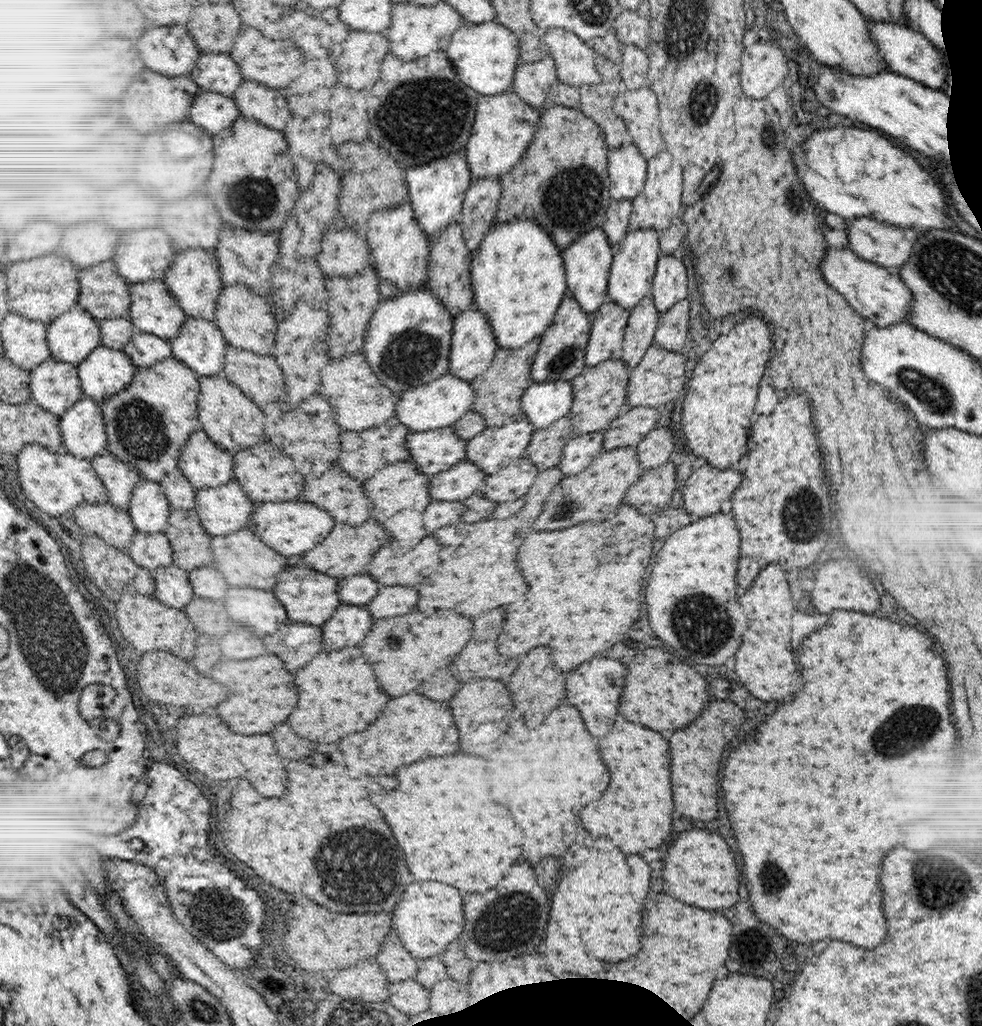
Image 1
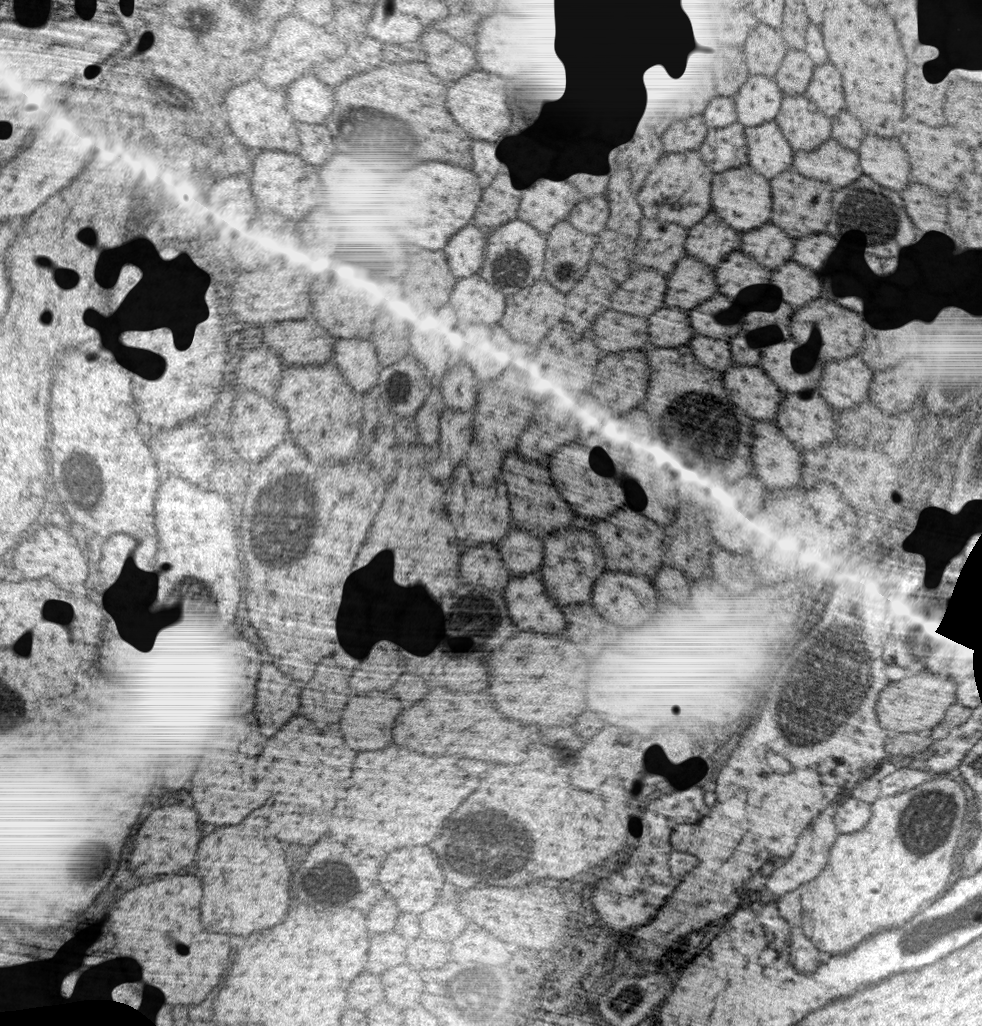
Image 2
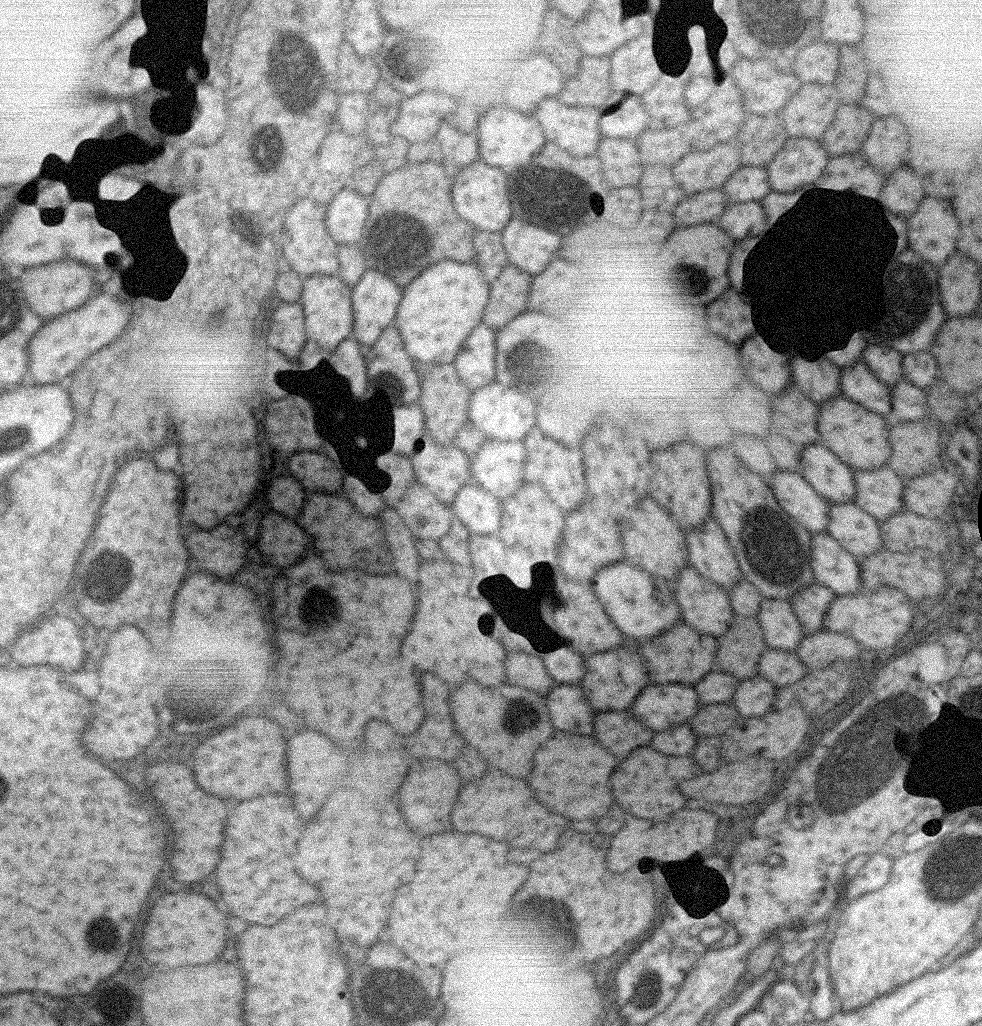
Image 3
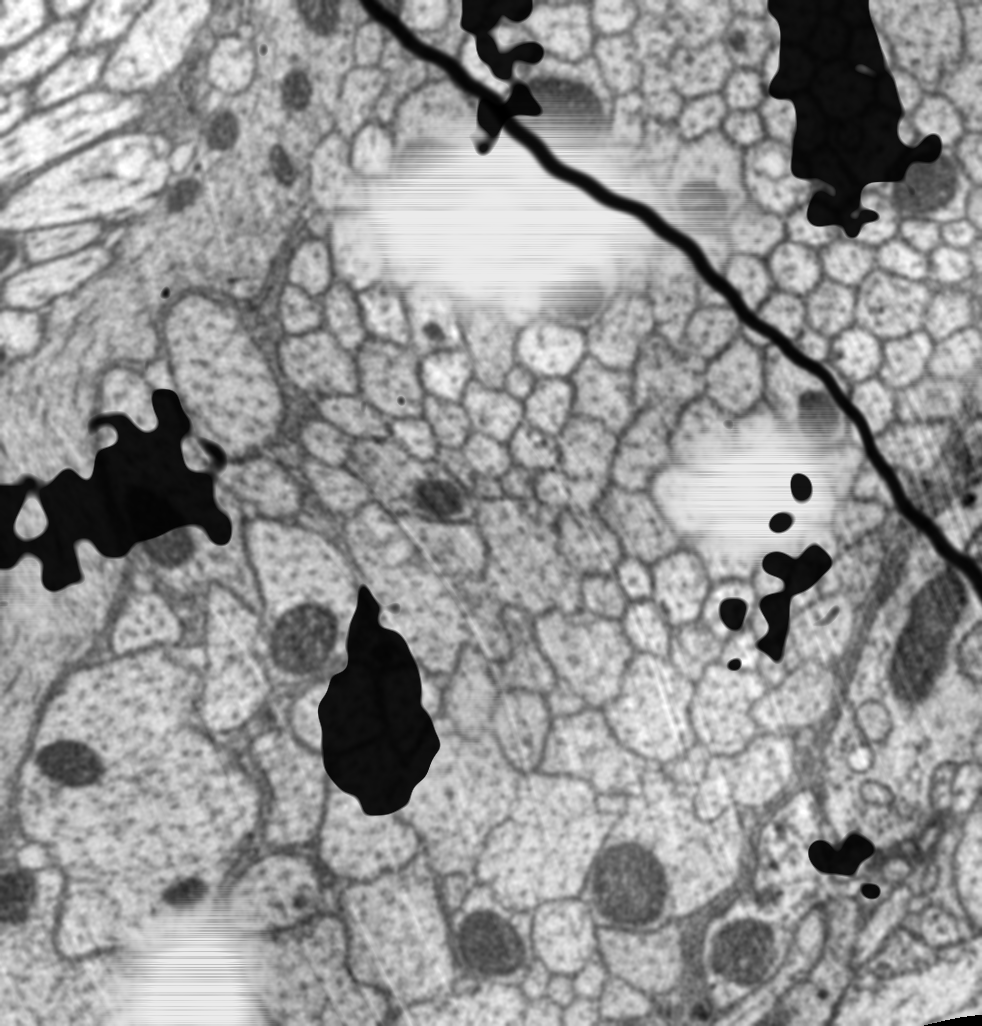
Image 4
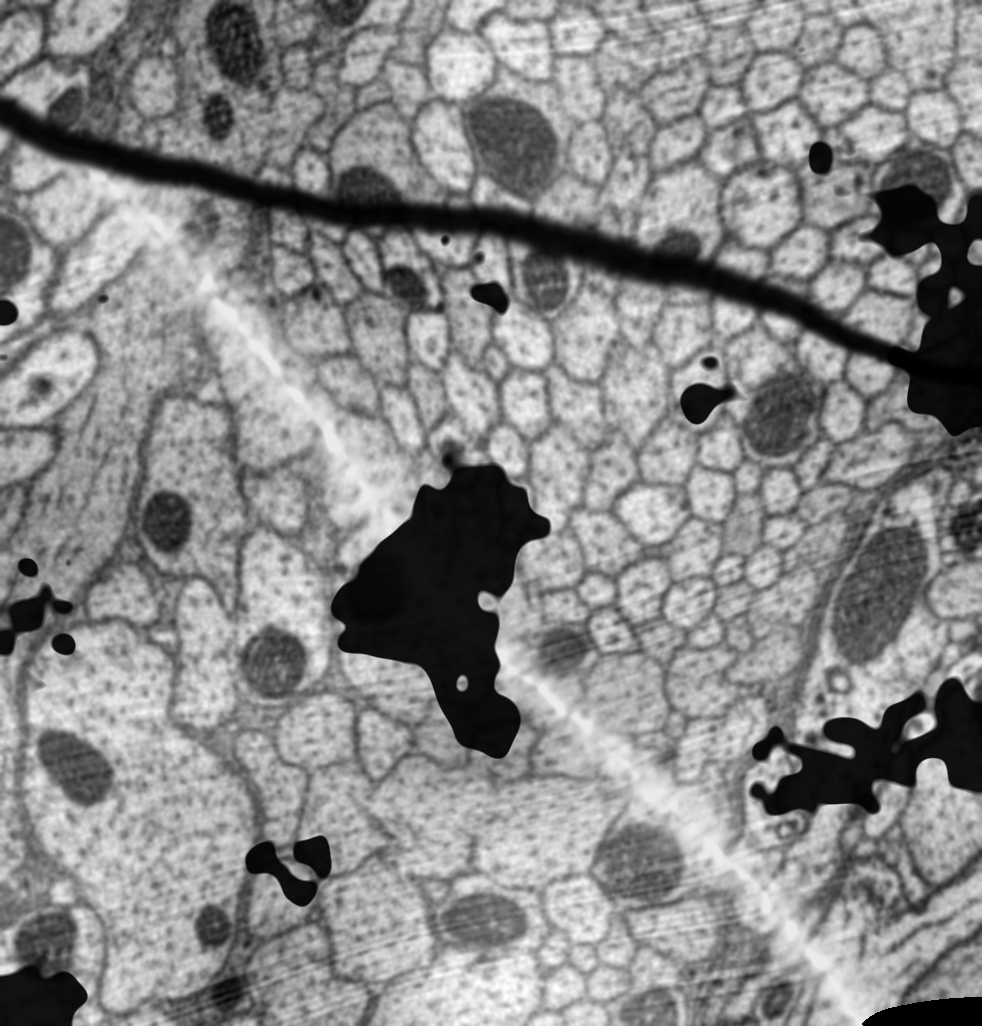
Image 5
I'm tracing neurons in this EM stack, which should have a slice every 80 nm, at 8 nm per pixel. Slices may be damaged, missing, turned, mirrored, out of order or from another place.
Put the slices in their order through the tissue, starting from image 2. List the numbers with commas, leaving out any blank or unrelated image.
2, 5, 3, 1, 4

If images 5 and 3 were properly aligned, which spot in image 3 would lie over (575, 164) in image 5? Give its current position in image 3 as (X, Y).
(611, 217)

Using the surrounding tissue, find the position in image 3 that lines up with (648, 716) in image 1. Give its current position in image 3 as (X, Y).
(247, 790)

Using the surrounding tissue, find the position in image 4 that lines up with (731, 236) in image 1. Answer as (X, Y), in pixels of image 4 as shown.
(248, 226)

